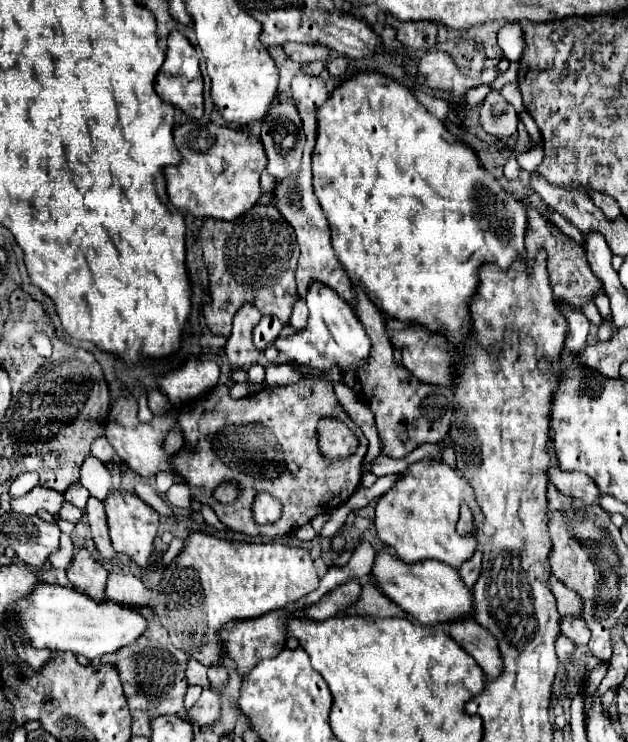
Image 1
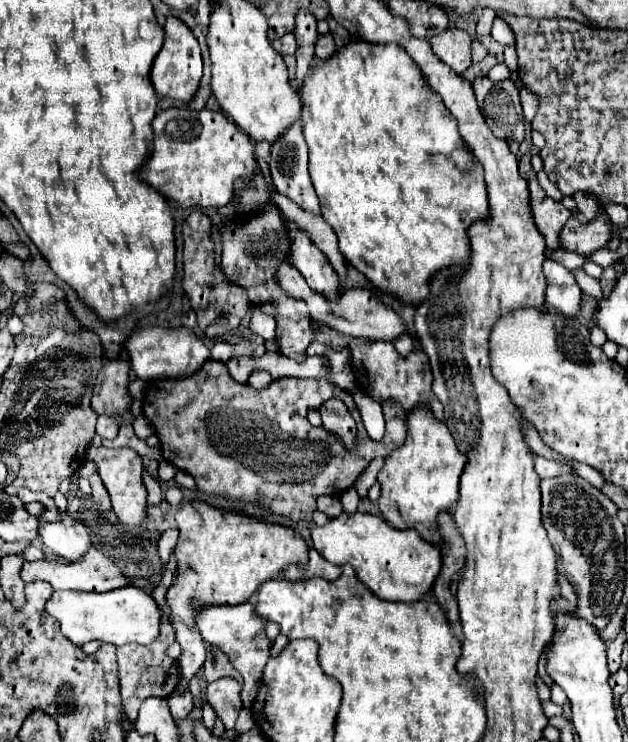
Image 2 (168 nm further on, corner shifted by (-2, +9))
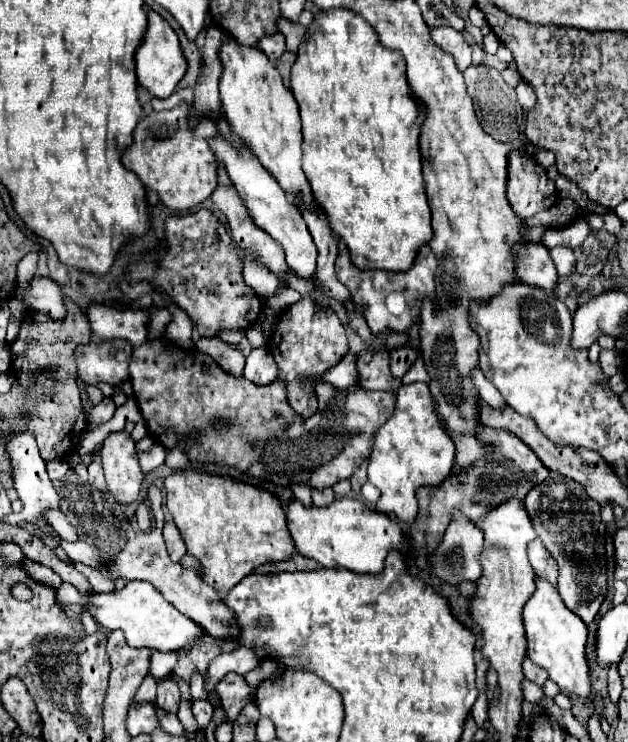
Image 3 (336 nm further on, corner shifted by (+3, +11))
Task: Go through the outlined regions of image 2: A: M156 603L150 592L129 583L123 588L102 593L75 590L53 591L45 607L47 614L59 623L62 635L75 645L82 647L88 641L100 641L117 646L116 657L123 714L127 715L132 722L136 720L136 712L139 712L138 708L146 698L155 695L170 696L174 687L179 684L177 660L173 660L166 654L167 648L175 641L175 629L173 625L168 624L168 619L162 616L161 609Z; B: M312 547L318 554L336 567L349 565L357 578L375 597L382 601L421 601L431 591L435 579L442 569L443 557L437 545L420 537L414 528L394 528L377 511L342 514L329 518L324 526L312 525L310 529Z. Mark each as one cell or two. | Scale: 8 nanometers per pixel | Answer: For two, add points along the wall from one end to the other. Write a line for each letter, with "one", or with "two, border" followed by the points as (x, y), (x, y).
A: two, border (162, 616), (160, 618), (159, 633), (151, 642), (148, 644), (129, 642), (117, 647)
B: one

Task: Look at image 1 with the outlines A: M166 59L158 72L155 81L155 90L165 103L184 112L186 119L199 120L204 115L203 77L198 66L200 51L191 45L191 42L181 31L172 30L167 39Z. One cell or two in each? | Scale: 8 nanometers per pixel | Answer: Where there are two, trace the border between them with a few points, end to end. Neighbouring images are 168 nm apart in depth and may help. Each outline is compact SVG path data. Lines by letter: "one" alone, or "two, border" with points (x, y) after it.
A: one

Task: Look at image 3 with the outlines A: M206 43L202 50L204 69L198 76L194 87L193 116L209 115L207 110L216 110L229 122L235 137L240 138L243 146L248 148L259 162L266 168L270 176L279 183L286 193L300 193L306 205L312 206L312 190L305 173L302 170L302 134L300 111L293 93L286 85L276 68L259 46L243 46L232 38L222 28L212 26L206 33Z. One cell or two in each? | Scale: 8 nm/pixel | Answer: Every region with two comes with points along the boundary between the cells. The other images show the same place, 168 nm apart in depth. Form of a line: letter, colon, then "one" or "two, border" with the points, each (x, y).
A: two, border (229, 38), (218, 47), (217, 52), (221, 67), (217, 85), (220, 112)

